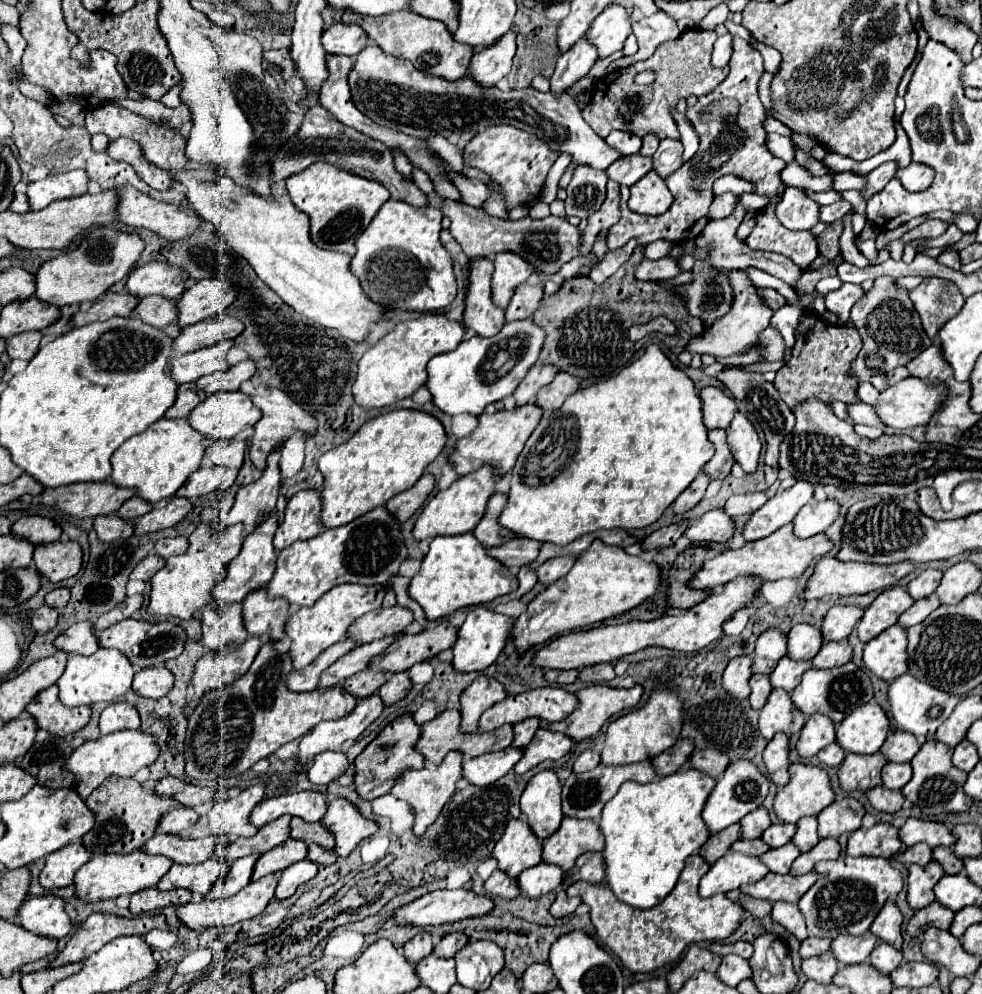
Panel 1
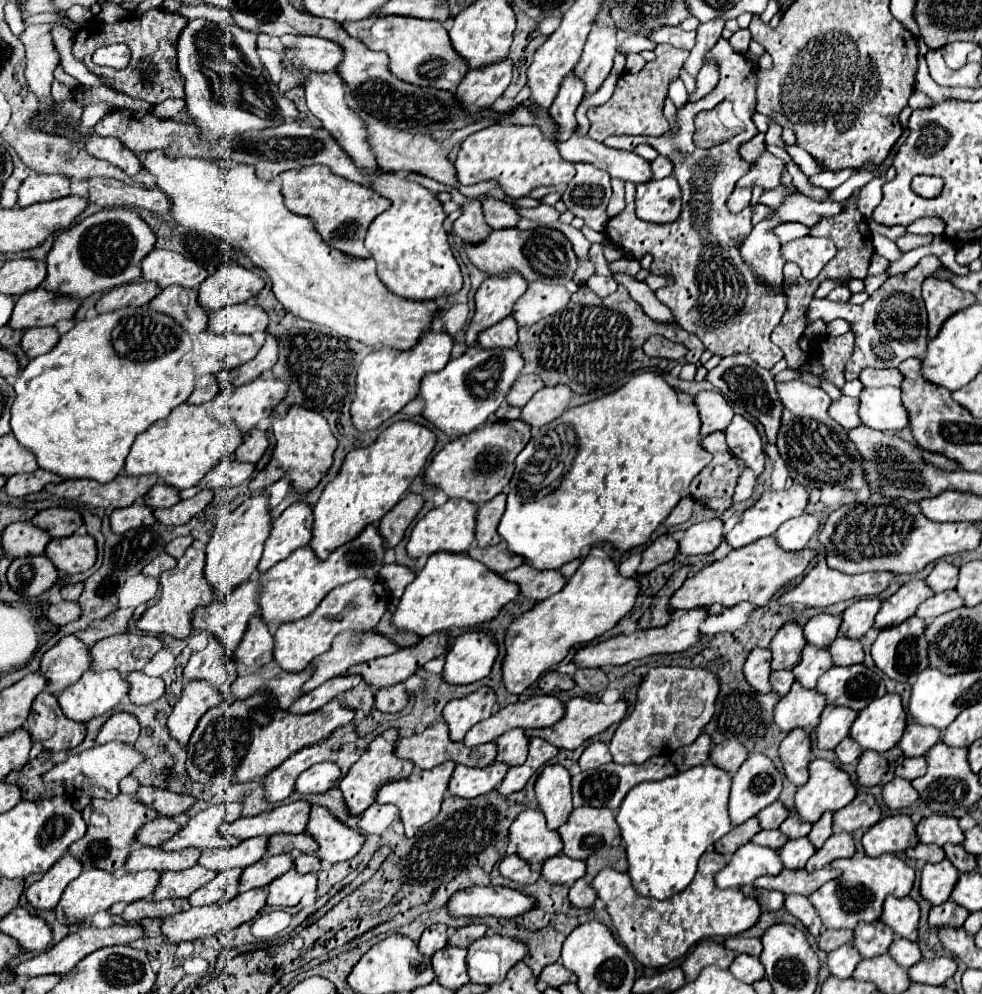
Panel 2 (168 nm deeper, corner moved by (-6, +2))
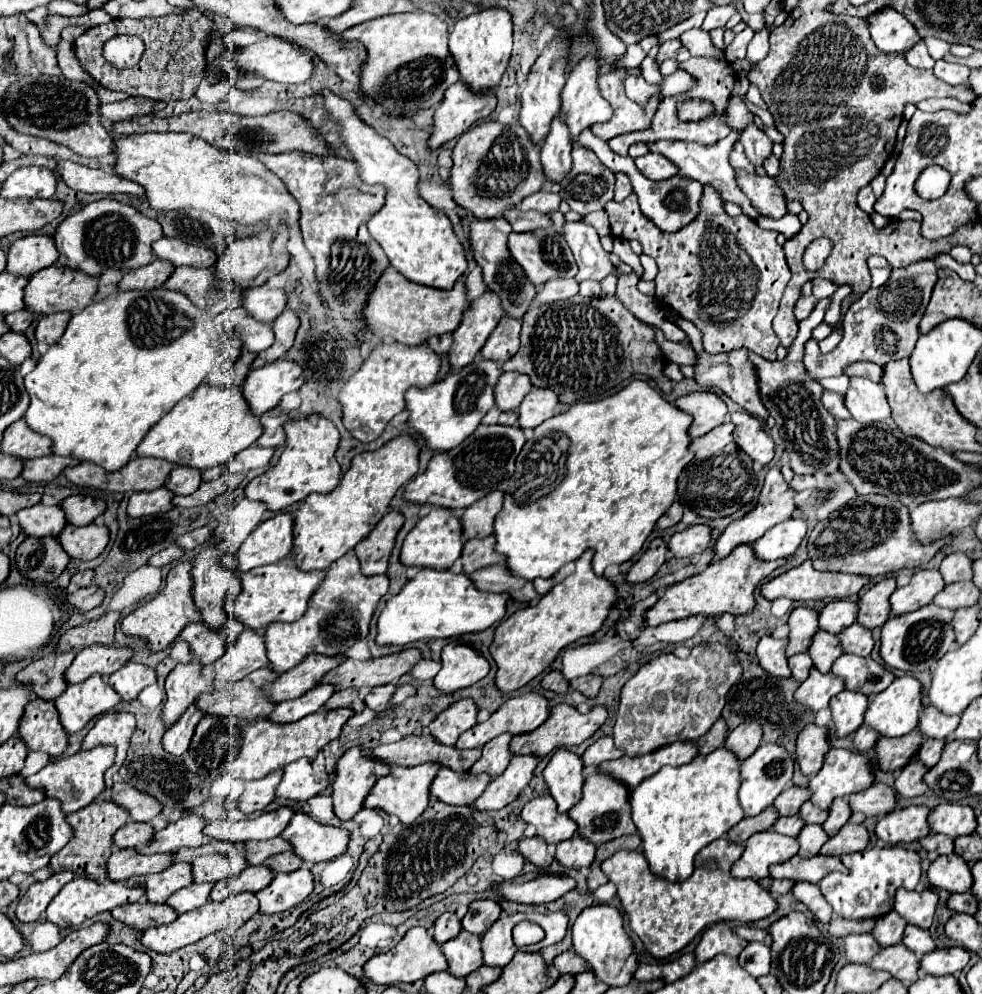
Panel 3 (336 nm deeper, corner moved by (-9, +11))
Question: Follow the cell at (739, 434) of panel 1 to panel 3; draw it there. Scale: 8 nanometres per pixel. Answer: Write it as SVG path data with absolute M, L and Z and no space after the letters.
M732 412L730 420L734 422L734 440L736 444L758 464L768 464L774 458L774 442L758 422L748 412Z

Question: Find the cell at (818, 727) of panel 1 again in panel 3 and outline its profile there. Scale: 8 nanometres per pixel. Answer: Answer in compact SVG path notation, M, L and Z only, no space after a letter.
M842 690L840 694L836 694L830 700L836 736L842 738L842 736L856 732L856 728L860 728L860 724L864 720L862 716L864 716L866 708L868 708L868 696L864 696L860 692Z

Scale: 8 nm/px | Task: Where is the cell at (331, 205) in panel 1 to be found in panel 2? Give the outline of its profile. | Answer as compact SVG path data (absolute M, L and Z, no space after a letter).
M311 165L285 171L279 177L283 183L281 193L285 197L287 209L291 213L309 215L315 231L323 237L327 245L335 247L341 253L349 253L349 257L363 257L363 259L371 257L371 253L363 245L363 239L371 221L391 205L389 199L377 195L375 191L355 181L345 181L343 177L337 177L325 165Z

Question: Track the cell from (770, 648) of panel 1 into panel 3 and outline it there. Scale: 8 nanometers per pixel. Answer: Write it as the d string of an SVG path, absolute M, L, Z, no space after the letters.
M804 606L794 608L788 618L788 626L790 634L788 634L786 656L808 652L812 636L818 632L818 612Z

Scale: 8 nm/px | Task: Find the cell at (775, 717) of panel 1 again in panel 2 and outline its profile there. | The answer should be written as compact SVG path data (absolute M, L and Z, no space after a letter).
M795 681L791 691L781 697L775 707L775 723L787 733L797 727L815 729L825 705L827 703L823 693L819 693L817 689L805 689Z

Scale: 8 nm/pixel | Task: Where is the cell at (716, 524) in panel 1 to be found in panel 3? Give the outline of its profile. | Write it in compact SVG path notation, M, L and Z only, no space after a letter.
M696 524L696 526L688 526L680 532L676 532L668 546L672 550L672 554L676 558L686 558L686 556L694 556L694 554L702 554L708 544L710 544L710 534L712 528L706 524Z

